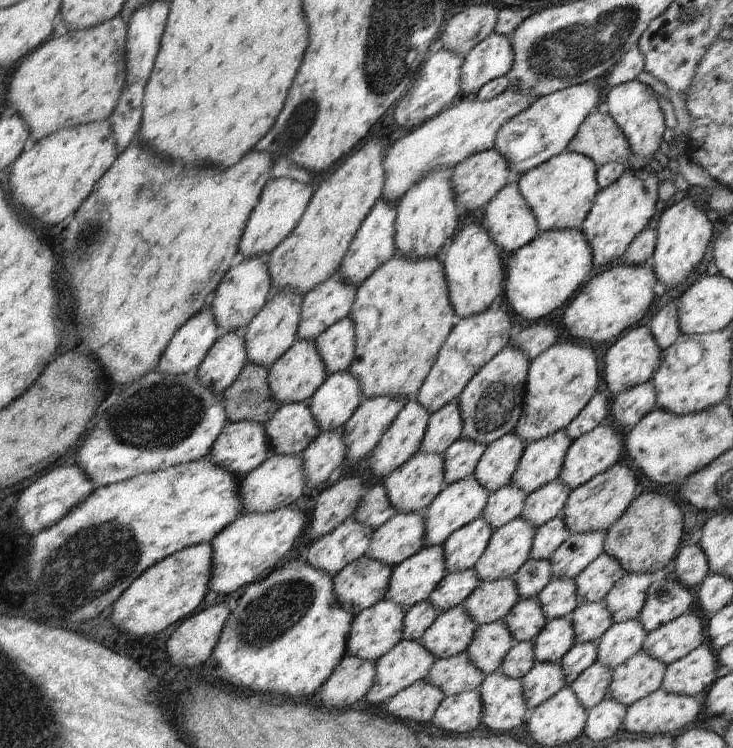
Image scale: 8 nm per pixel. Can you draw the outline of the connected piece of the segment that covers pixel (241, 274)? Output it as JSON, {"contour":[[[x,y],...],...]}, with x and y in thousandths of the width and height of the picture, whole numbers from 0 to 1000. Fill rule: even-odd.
{"contour":[[[364,344],[333,346],[322,357],[310,361],[303,377],[295,384],[285,410],[302,447],[332,443],[367,402],[371,388],[363,348]]]}

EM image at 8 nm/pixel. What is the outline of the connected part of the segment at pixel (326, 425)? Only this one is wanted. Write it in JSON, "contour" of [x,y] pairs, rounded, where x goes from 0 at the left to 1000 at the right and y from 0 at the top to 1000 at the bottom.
{"contour":[[[472,495],[447,501],[420,541],[438,578],[457,576],[477,561],[495,533],[487,505]]]}

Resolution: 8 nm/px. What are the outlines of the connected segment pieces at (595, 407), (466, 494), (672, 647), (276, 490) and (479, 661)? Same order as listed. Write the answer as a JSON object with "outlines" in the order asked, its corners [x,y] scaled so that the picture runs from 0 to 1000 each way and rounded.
{"outlines":[[[[820,517],[794,547],[794,551],[771,572],[771,579],[780,590],[819,570],[819,564],[829,556],[832,527],[824,524],[824,520]]],[[[645,634],[613,647],[604,656],[600,656],[600,660],[581,679],[577,733],[603,729],[618,711],[655,691],[666,664],[667,658],[648,640]]],[[[936,818],[883,848],[874,869],[906,889],[933,880],[963,858],[958,829]]],[[[372,607],[352,626],[342,628],[327,642],[326,662],[329,663],[329,682],[336,686],[362,686],[387,678],[401,676],[409,663],[423,655],[423,648],[416,643],[412,628],[412,614],[401,608]]],[[[677,830],[651,838],[636,872],[648,893],[663,904],[682,894],[686,880],[703,861],[690,836]]]]}

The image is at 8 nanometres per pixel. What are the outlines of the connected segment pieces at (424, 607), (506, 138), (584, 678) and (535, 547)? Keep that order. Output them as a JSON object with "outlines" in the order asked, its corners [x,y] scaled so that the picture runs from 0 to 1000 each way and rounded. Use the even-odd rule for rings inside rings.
{"outlines":[[[[577,802],[554,814],[550,829],[548,854],[555,857],[570,856],[578,848],[578,844],[584,842],[595,829],[598,813],[600,810],[592,810],[589,805]]],[[[802,108],[731,131],[729,138],[678,174],[674,199],[689,211],[693,225],[705,235],[750,214],[756,207],[772,202],[797,159],[814,147],[820,122],[817,115]]],[[[813,884],[795,896],[783,912],[779,912],[779,921],[799,949],[804,951],[827,933],[836,896],[836,893]]],[[[756,691],[731,707],[722,746],[733,750],[749,749],[759,733],[778,715],[767,691]]]]}

